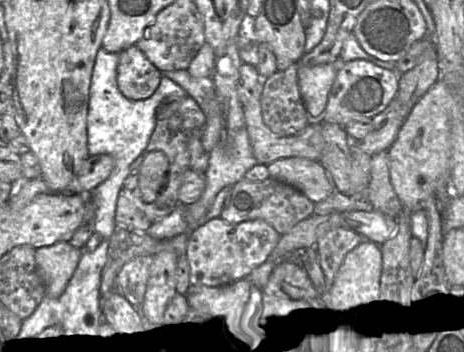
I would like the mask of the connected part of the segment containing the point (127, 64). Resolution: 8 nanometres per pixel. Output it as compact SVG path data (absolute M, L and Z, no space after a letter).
M138 45L119 53L117 84L130 100L144 100L152 96L160 85L163 74L145 56Z

